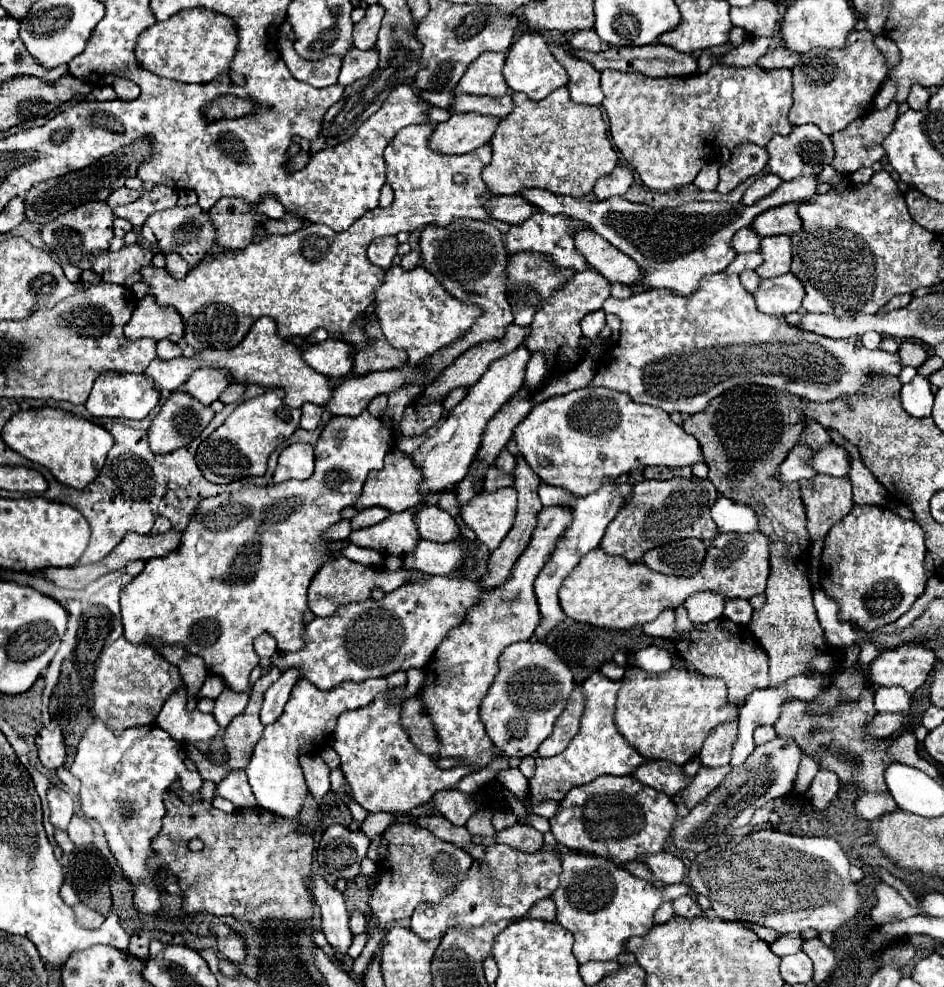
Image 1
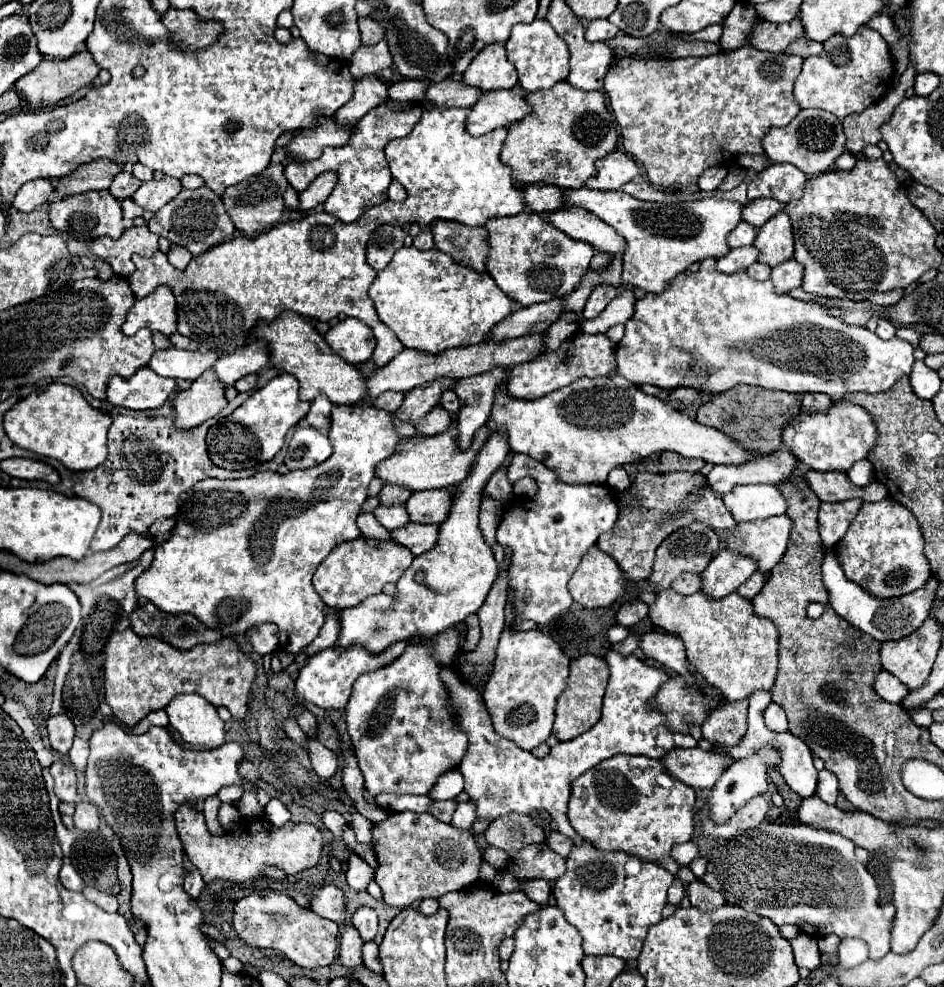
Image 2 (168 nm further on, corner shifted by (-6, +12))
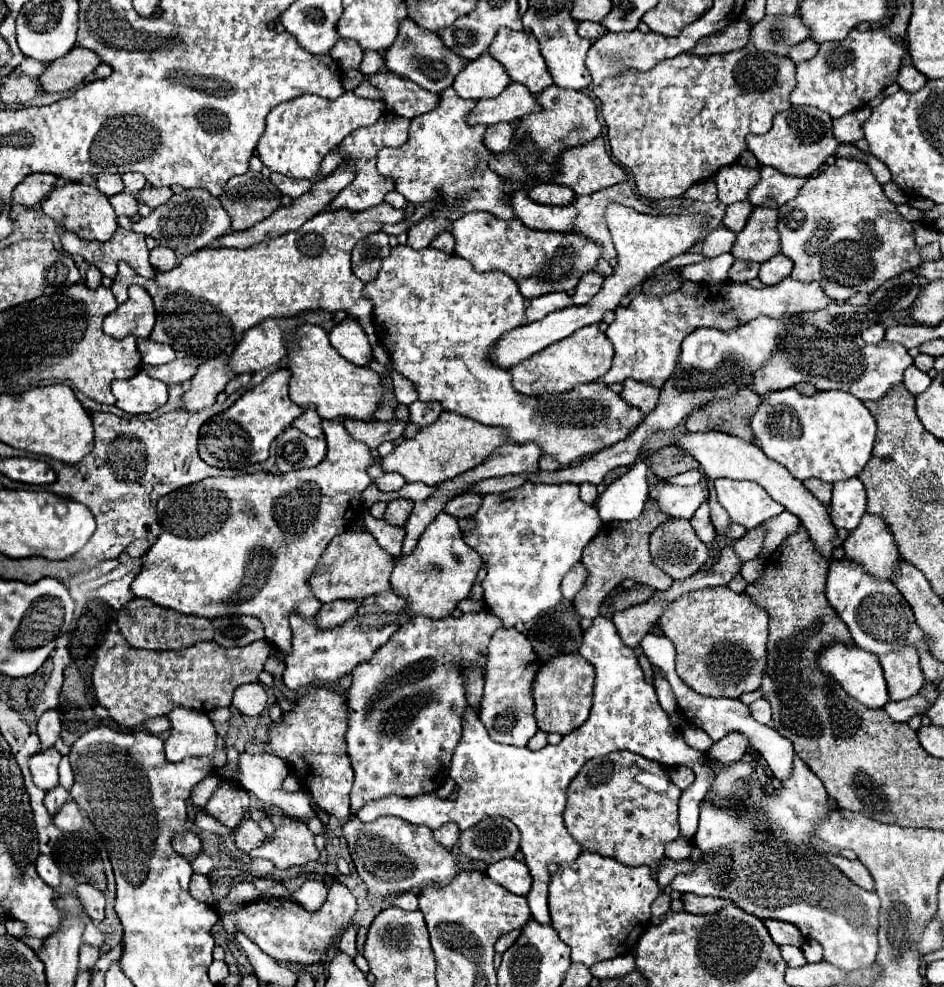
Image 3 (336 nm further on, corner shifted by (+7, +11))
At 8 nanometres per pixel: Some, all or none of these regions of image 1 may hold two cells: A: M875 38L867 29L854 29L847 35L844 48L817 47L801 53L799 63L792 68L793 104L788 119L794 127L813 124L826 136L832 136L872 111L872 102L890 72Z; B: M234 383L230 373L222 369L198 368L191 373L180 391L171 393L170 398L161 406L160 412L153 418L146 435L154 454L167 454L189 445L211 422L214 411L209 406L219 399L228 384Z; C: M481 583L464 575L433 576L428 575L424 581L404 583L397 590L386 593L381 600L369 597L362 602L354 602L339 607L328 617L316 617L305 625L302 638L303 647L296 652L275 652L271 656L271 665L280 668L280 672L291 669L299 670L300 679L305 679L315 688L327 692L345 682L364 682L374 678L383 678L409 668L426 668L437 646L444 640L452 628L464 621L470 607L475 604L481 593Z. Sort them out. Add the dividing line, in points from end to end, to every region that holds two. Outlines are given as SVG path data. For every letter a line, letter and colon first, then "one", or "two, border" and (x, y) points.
A: one
B: two, border (180, 390), (185, 391), (200, 403), (205, 403), (208, 406)
C: one

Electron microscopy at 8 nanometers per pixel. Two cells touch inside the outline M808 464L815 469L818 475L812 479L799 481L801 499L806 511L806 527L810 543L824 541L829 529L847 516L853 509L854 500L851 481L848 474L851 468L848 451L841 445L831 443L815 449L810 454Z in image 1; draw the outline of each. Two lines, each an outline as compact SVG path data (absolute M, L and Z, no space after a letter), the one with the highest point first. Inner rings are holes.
M834 443L815 449L809 456L808 464L816 470L818 475L836 477L848 477L851 468L848 451Z
M816 475L798 484L810 543L824 541L829 529L853 509L851 481L849 477Z

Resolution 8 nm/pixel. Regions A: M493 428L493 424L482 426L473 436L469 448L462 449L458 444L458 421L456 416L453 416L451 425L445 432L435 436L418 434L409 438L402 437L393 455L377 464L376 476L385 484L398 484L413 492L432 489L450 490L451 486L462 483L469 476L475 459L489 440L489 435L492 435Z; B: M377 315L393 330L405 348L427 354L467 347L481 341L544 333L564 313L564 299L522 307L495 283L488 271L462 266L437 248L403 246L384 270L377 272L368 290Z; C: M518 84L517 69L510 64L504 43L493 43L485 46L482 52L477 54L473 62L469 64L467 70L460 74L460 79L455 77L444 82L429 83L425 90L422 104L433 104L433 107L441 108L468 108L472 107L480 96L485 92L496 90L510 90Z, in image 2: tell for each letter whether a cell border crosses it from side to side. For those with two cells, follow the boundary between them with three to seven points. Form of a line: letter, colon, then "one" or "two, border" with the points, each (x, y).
A: one
B: two, border (520, 306), (502, 319), (484, 340)
C: two, border (459, 79), (468, 85), (478, 87), (484, 92)

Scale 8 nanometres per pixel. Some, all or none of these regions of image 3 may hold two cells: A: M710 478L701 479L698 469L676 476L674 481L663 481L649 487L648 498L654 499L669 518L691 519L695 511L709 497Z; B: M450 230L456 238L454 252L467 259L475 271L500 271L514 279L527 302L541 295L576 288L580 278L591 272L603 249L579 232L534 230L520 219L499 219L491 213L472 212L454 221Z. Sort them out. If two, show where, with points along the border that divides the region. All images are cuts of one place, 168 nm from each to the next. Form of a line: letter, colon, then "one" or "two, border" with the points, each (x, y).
A: two, border (700, 478), (689, 485), (677, 484), (675, 481)
B: one

